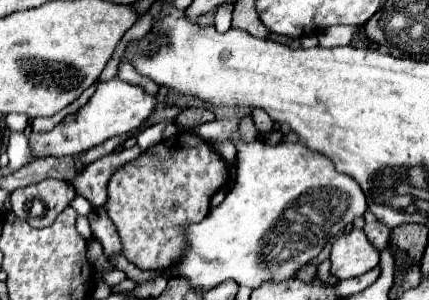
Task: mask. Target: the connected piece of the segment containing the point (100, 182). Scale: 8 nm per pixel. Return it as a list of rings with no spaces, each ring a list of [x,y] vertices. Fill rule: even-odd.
[[[139,146],[122,149],[119,152],[111,152],[103,156],[101,160],[85,166],[77,176],[67,180],[71,186],[75,186],[75,192],[83,198],[87,198],[93,206],[105,206],[107,202],[107,182],[115,171],[125,162],[137,158],[141,154]]]

